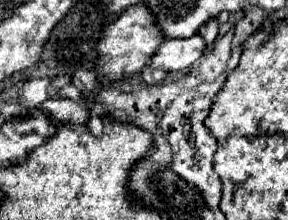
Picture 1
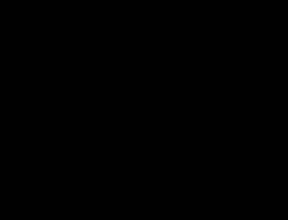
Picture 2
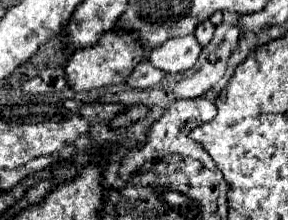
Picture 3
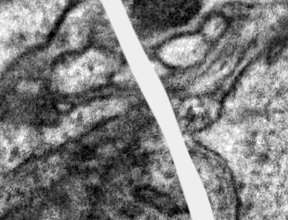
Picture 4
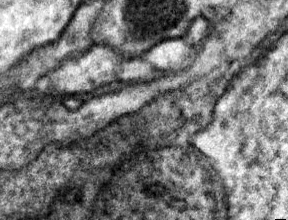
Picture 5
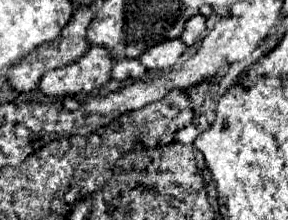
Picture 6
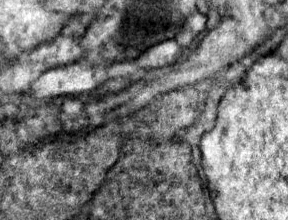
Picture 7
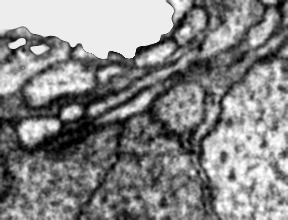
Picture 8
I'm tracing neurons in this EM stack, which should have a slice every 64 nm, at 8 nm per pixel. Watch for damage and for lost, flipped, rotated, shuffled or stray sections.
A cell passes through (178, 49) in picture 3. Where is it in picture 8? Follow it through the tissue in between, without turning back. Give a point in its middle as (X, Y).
(160, 55)

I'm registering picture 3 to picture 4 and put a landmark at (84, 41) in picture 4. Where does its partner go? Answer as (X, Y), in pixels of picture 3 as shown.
(93, 38)

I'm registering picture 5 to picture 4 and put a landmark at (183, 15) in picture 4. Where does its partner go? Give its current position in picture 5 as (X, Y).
(173, 18)

